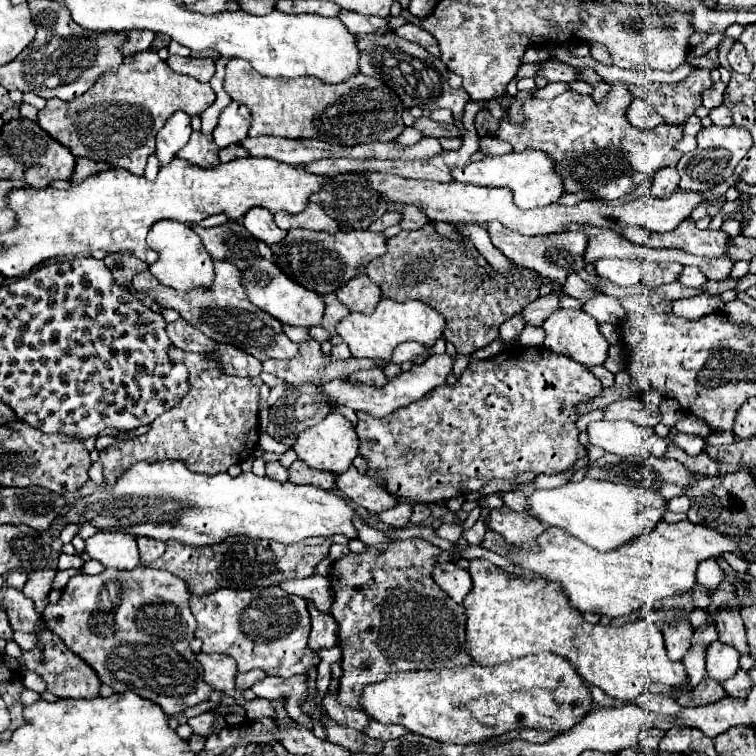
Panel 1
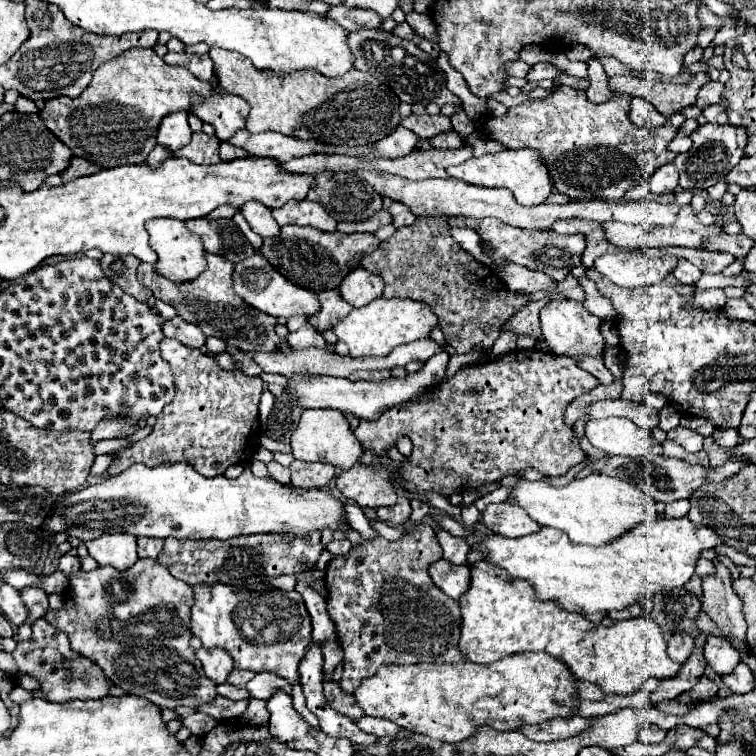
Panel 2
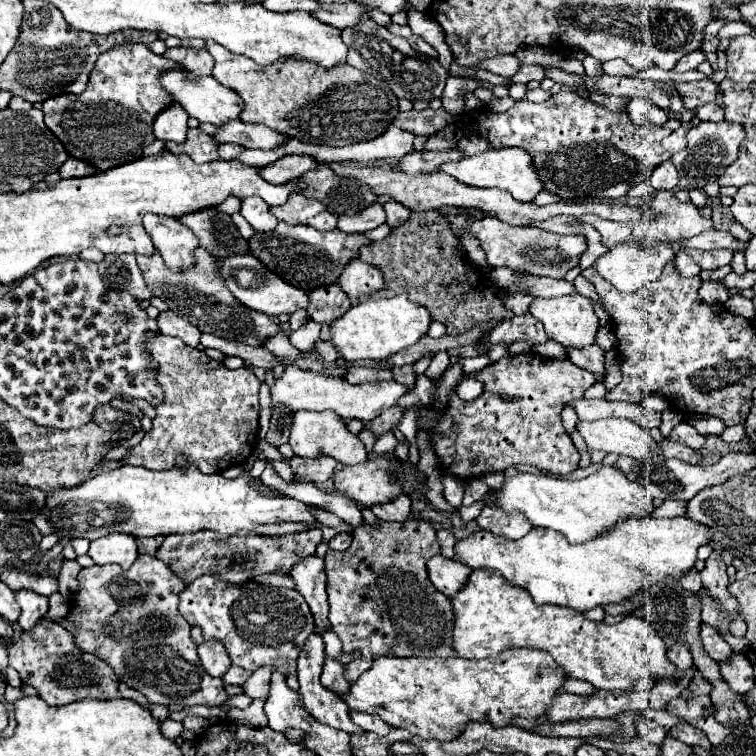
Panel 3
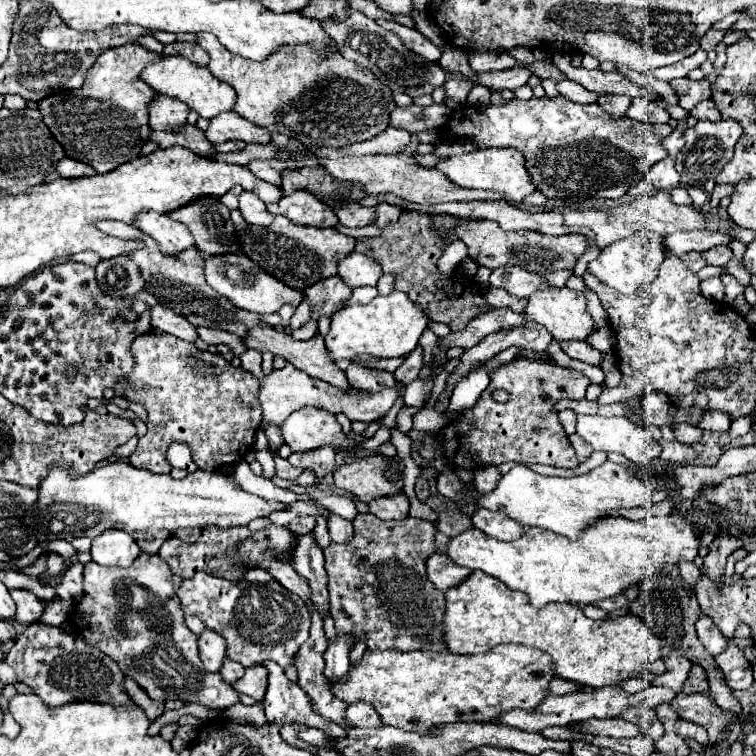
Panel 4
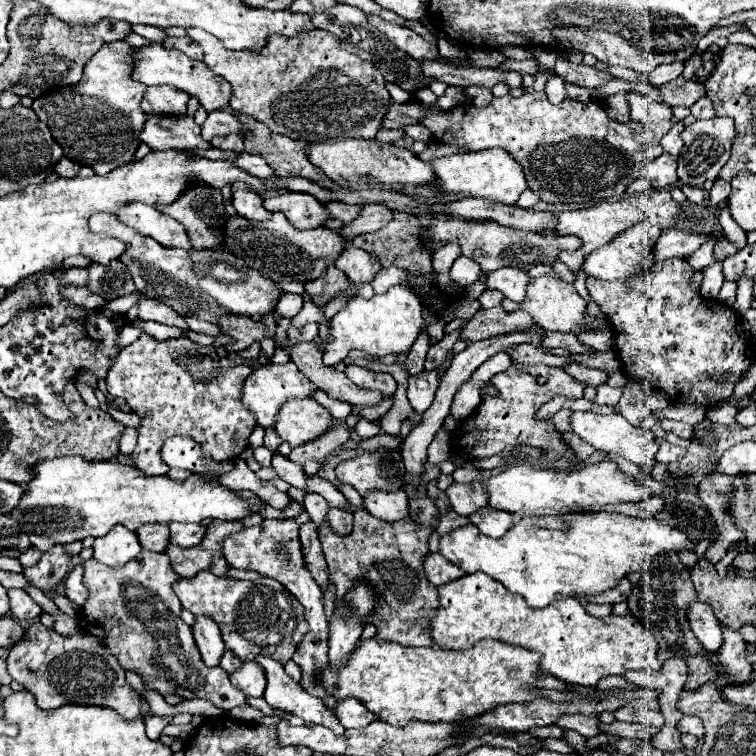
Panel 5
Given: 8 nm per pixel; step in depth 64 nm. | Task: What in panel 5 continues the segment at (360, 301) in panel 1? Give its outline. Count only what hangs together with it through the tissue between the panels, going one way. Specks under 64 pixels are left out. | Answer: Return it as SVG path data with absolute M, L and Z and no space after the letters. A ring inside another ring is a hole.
M350 242L348 248L344 248L344 252L340 252L340 256L336 258L334 266L340 268L352 282L368 282L382 268L376 256L352 246Z

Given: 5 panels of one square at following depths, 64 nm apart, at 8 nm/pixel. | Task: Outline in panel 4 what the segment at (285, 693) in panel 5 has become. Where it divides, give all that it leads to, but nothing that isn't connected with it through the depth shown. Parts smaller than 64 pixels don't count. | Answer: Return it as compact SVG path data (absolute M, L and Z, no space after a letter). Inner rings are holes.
M268 662L264 666L268 668L268 690L264 696L264 712L268 722L298 722L308 728L322 728L332 738L346 734L342 726L332 724L332 720L324 720L324 716L314 712L306 692L296 682L286 678L284 668L280 668L276 662Z

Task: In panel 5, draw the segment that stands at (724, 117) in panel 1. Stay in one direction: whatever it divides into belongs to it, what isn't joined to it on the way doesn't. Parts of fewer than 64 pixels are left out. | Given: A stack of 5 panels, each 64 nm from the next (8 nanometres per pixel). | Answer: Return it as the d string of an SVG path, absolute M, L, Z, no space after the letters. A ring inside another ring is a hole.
M706 96L700 98L690 110L692 110L694 118L714 118L716 116L716 112L712 110L712 102Z

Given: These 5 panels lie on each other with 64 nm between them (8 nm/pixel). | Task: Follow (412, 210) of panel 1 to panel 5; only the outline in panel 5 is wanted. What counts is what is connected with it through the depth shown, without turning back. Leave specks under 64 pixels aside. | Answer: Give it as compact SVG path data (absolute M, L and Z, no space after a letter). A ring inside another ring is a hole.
M368 204L360 212L360 216L356 216L356 220L352 220L352 224L342 224L342 228L338 232L344 236L344 240L352 242L356 236L380 230L390 218L392 218L392 210L388 210L386 206Z

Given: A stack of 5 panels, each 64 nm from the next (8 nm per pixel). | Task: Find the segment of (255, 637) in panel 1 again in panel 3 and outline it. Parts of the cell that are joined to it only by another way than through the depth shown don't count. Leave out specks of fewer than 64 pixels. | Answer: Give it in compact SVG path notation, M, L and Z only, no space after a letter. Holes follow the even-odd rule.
M198 576L180 592L180 614L190 624L198 624L204 638L220 640L232 664L250 672L260 666L274 666L286 676L294 674L300 648L314 630L312 612L300 592L256 582L234 586L216 576Z

